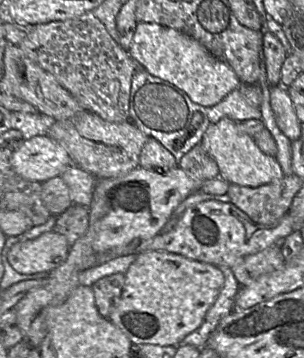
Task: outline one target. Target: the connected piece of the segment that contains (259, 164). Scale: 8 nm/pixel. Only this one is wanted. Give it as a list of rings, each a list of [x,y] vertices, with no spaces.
[[[222,118],[211,124],[206,129],[200,145],[217,163],[219,178],[229,184],[254,188],[276,182],[285,176],[276,157],[263,153],[254,138],[240,132],[237,122],[229,118]]]

